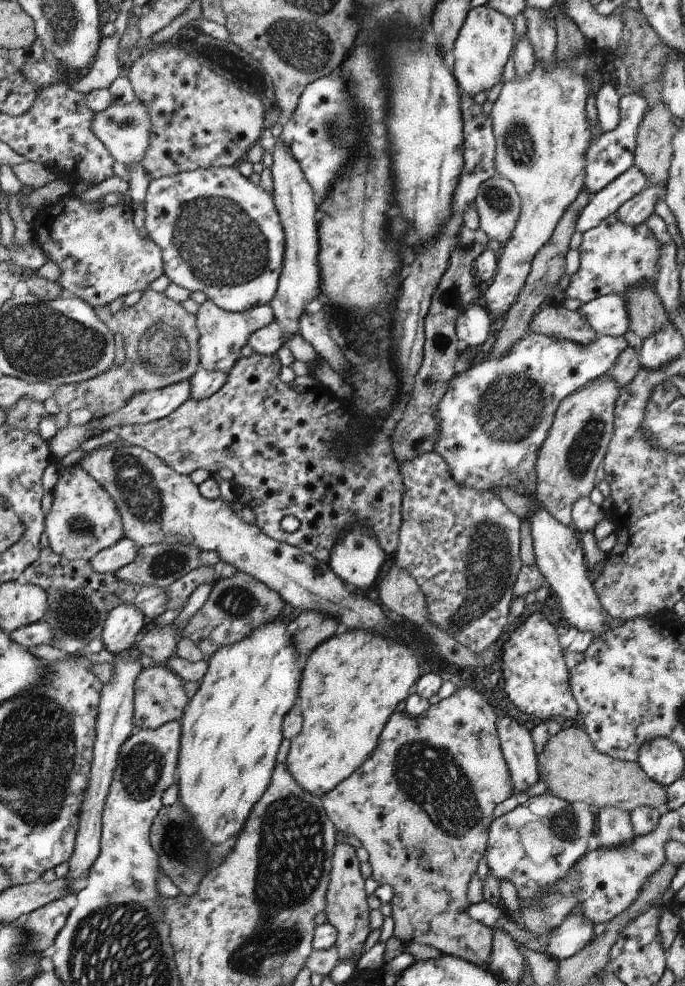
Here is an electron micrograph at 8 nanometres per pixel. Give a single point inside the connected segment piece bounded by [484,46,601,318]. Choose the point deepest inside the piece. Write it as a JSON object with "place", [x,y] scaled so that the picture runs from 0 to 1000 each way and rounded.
{"place":[790,132]}

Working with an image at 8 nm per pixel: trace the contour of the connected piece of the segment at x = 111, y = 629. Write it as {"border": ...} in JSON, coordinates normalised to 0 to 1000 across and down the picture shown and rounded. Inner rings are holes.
{"border":[[[171,615],[153,630],[152,641],[147,643],[149,651],[165,663],[181,662],[200,653],[218,633],[197,615]]]}

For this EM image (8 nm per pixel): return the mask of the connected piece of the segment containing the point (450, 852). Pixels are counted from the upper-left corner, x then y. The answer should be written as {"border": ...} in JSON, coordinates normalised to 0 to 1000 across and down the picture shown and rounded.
{"border":[[[685,697],[669,699],[660,706],[626,716],[622,722],[610,728],[604,728],[593,720],[587,722],[575,721],[561,735],[550,759],[540,764],[540,767],[533,771],[533,775],[526,780],[520,780],[508,789],[504,789],[491,799],[469,807],[474,820],[479,823],[480,829],[491,835],[495,844],[507,848],[520,848],[539,864],[537,874],[543,879],[542,889],[555,898],[564,896],[572,899],[575,909],[569,917],[572,919],[571,930],[575,933],[574,948],[591,958],[603,955],[626,957],[634,961],[639,961],[648,969],[674,971],[677,974],[702,981],[709,981],[714,976],[720,960],[720,941],[711,940],[683,928],[688,915],[682,903],[686,891],[695,885],[698,874],[709,864],[714,840],[721,832],[720,822],[727,815],[750,805],[745,782],[731,762],[726,745],[726,728],[711,708],[704,703]]]}

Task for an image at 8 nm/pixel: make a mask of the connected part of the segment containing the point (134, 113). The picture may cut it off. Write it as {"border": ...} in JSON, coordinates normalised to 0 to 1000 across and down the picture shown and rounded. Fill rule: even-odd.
{"border":[[[201,100],[184,108],[165,103],[155,112],[140,115],[134,132],[153,145],[166,162],[188,168],[190,165],[204,165],[210,160],[220,137],[220,122],[212,105]]]}

